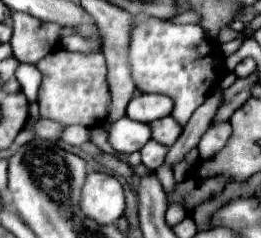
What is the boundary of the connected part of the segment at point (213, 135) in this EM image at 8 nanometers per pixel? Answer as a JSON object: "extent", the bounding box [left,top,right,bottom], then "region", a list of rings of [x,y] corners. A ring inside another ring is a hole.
{"extent":[198,123,232,159],"region":[[[218,123],[218,125],[208,127],[208,131],[202,135],[202,141],[198,143],[200,159],[210,159],[210,157],[214,157],[218,151],[222,151],[224,145],[228,143],[230,135],[232,135],[230,123]]]}

